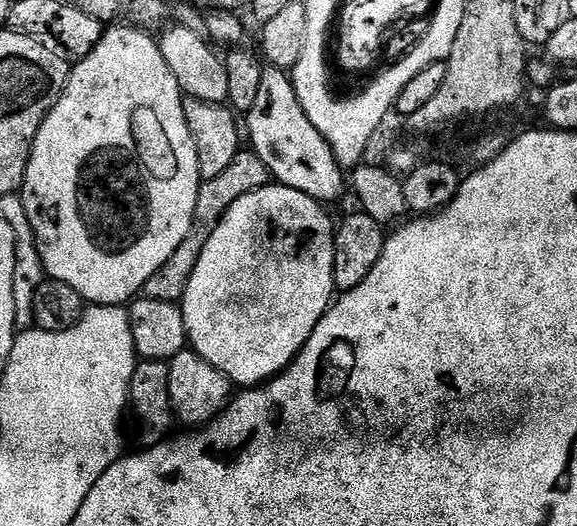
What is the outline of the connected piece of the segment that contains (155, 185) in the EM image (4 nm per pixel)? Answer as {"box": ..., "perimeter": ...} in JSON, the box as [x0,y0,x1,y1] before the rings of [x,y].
{"box":[21,24,203,306],"perimeter":[[[113,24],[102,33],[99,44],[95,44],[93,51],[70,69],[63,92],[35,136],[29,153],[25,182],[21,185],[23,208],[27,208],[27,220],[31,220],[33,239],[37,242],[37,251],[45,266],[46,275],[54,282],[62,282],[75,288],[75,292],[79,292],[86,303],[94,306],[119,306],[136,299],[144,291],[147,280],[151,280],[151,276],[155,276],[155,272],[159,272],[159,268],[163,268],[163,264],[171,260],[171,252],[175,252],[175,248],[183,244],[183,236],[191,232],[195,200],[199,196],[203,179],[199,172],[195,140],[191,136],[191,128],[187,128],[187,116],[183,116],[184,103],[181,88],[172,75],[167,60],[163,58],[158,39],[152,33],[138,30],[136,26]]]}

